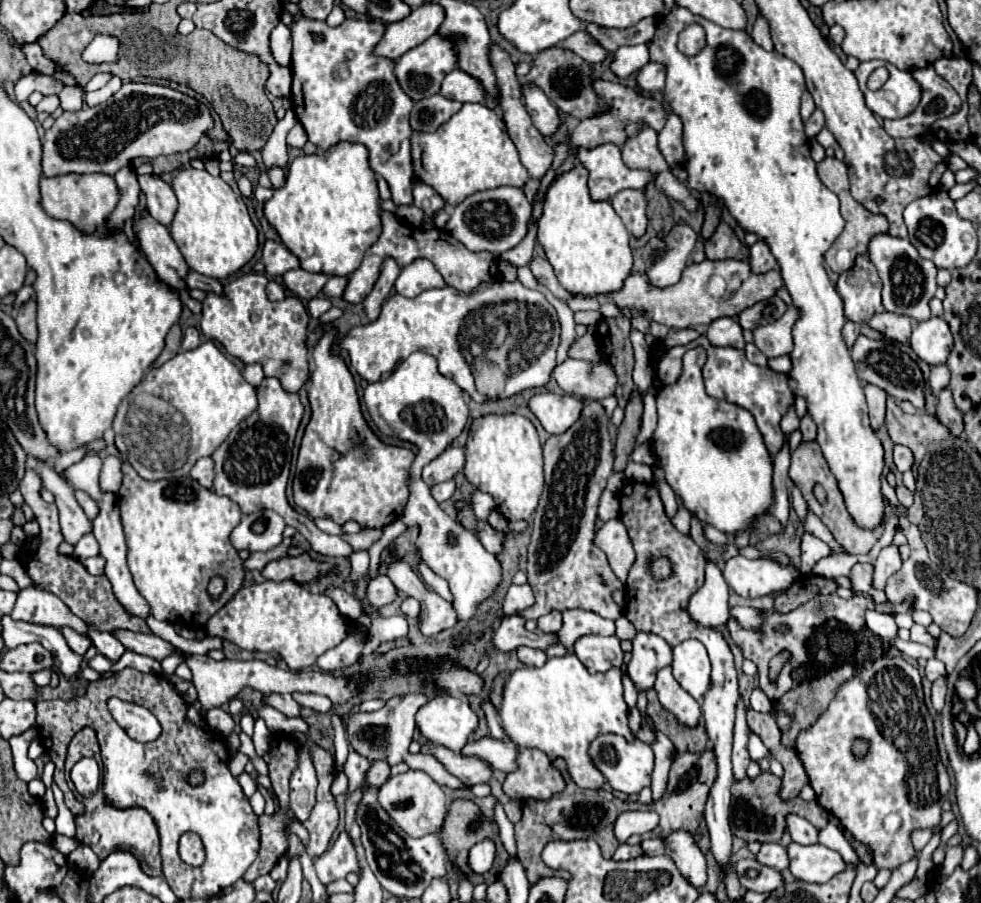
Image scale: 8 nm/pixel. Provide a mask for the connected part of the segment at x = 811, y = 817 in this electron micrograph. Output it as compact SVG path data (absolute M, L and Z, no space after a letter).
M759 774L757 778L743 778L731 786L731 832L745 842L777 842L785 832L785 814L795 812L809 820L817 830L827 826L827 812L815 802L805 802L801 798L781 800L779 796L781 780L773 774Z

